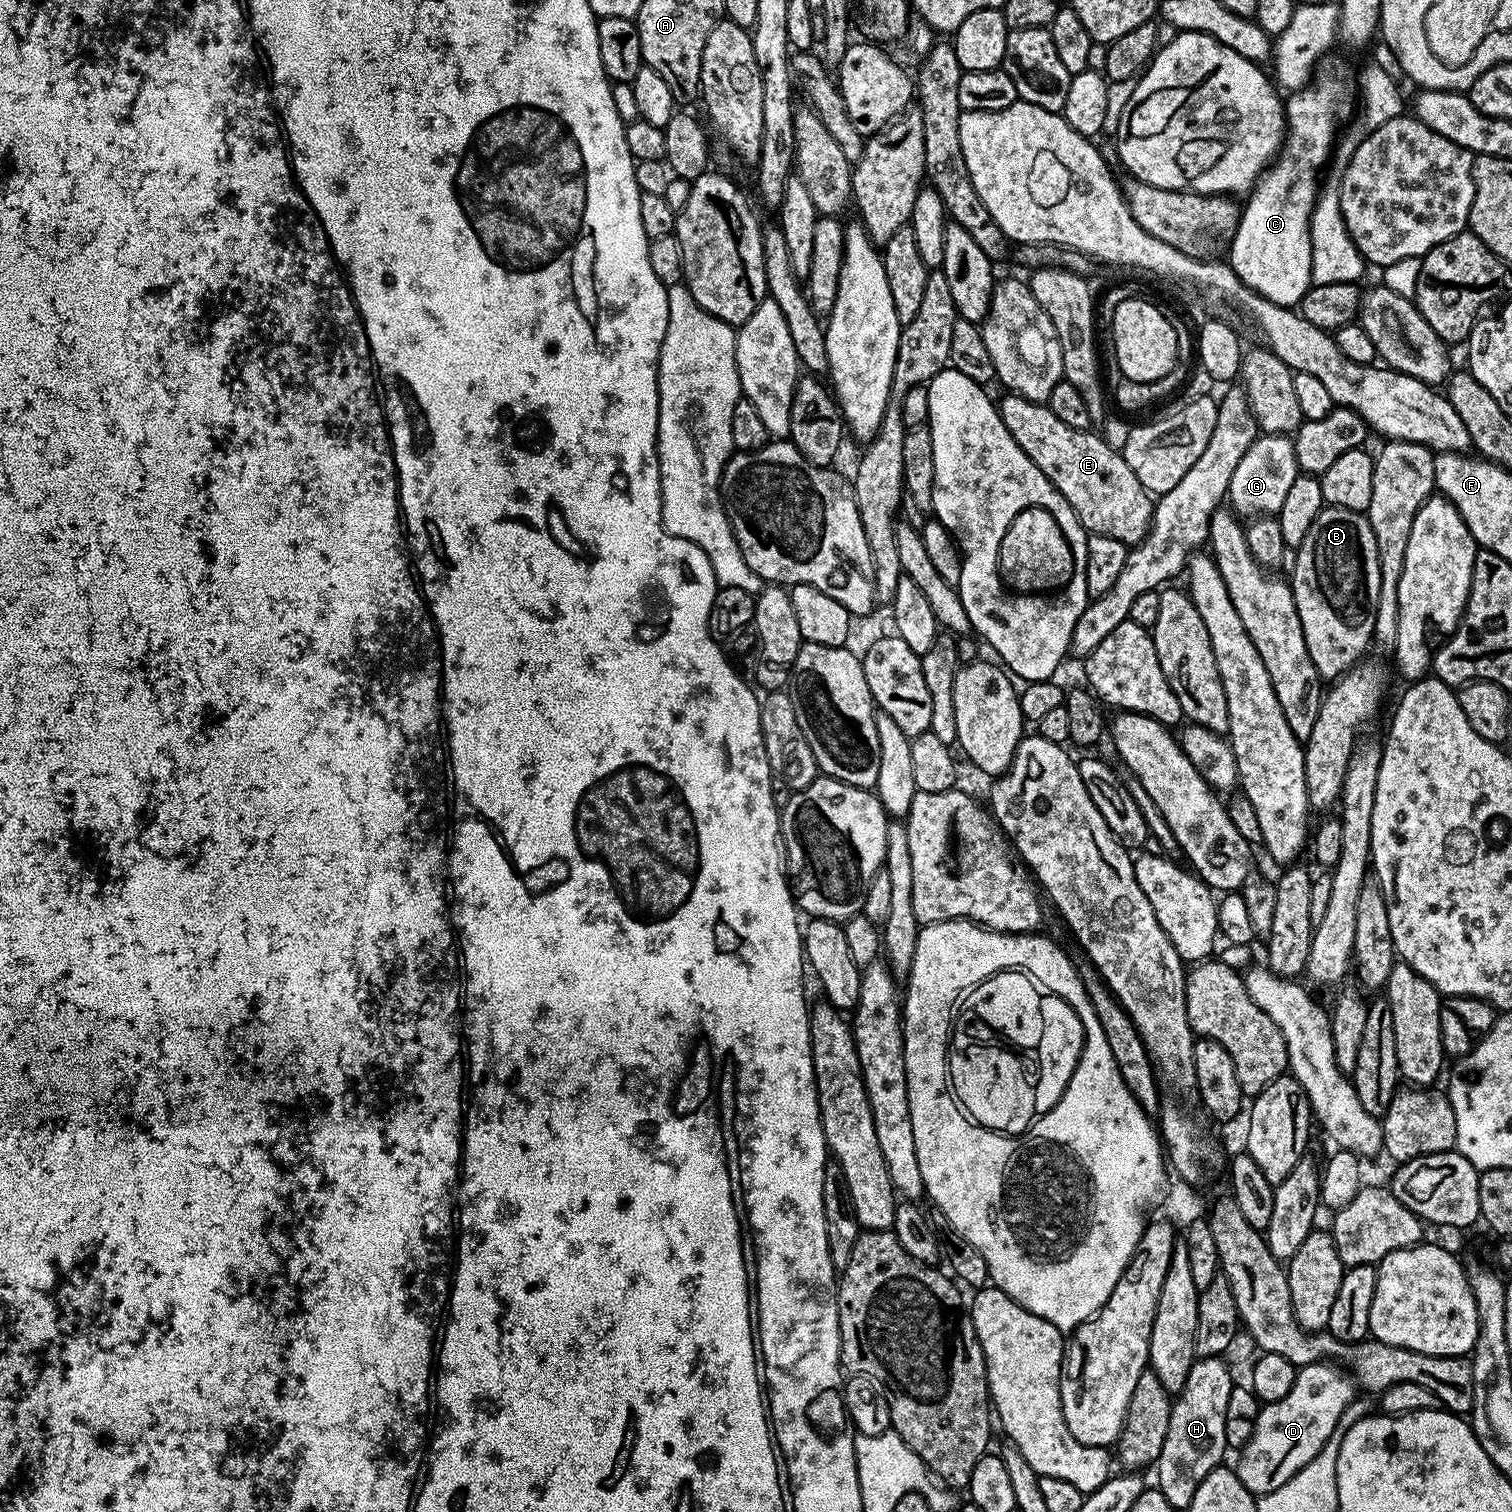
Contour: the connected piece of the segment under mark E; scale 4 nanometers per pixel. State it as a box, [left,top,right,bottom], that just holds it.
[998,394,1153,546]

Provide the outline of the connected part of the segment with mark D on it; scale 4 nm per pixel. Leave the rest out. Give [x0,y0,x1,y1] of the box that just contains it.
[1234,1362,1357,1498]

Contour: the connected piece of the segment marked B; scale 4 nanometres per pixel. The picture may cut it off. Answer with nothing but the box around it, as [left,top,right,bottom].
[1290,506,1382,682]

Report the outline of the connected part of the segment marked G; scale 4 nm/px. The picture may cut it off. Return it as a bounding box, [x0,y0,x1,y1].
[1227,435,1301,518]

